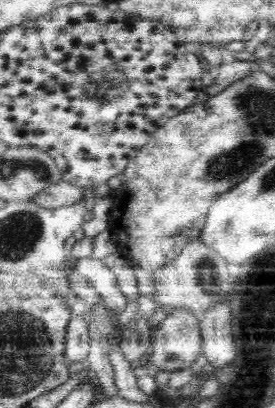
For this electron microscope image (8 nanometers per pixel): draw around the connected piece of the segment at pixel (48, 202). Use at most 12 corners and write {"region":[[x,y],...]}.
{"region":[[62,179],[34,195],[40,207],[58,209],[84,202],[82,187]]}

